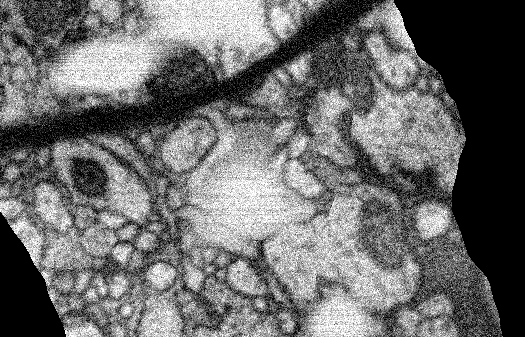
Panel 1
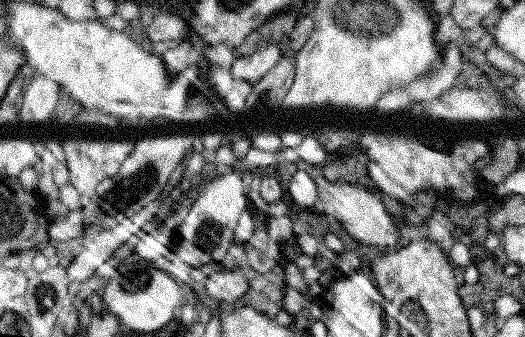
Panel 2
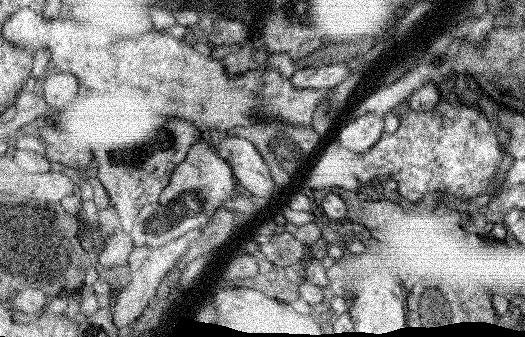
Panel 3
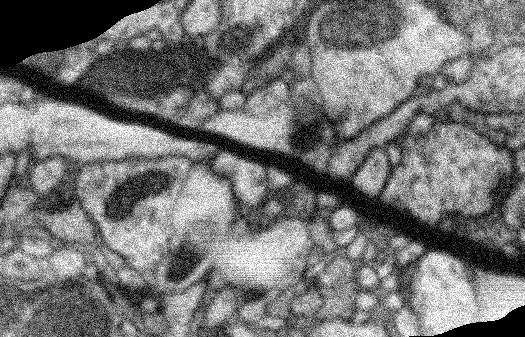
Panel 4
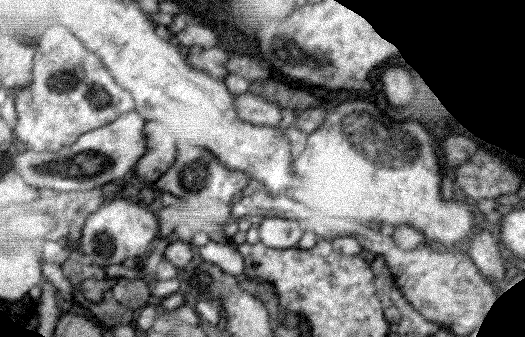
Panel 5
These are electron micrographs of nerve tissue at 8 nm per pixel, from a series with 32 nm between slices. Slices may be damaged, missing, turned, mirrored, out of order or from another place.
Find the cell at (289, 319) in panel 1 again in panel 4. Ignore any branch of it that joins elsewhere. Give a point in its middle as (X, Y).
(421, 126)

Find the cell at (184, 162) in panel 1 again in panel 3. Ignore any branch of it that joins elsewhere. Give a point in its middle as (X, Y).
(242, 156)

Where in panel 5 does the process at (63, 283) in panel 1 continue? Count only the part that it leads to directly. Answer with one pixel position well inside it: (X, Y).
(126, 335)

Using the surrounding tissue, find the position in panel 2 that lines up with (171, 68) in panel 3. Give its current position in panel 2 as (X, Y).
(116, 58)

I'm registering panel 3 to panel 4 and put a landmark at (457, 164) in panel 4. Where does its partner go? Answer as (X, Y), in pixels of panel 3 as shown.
(458, 149)

